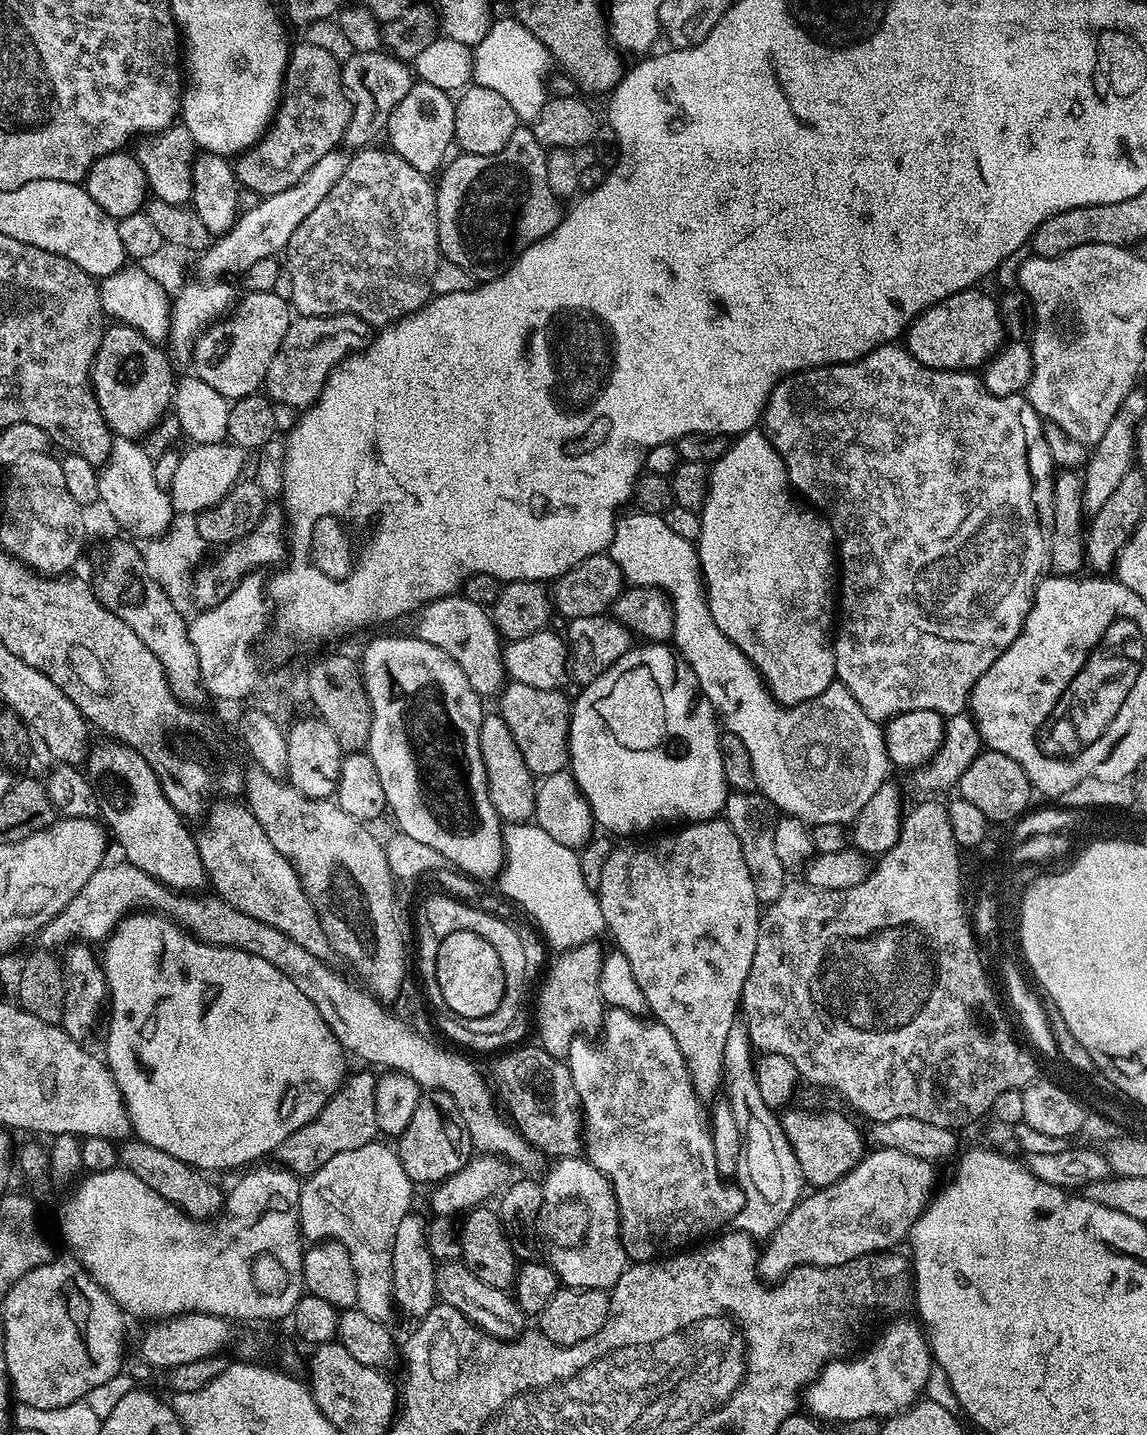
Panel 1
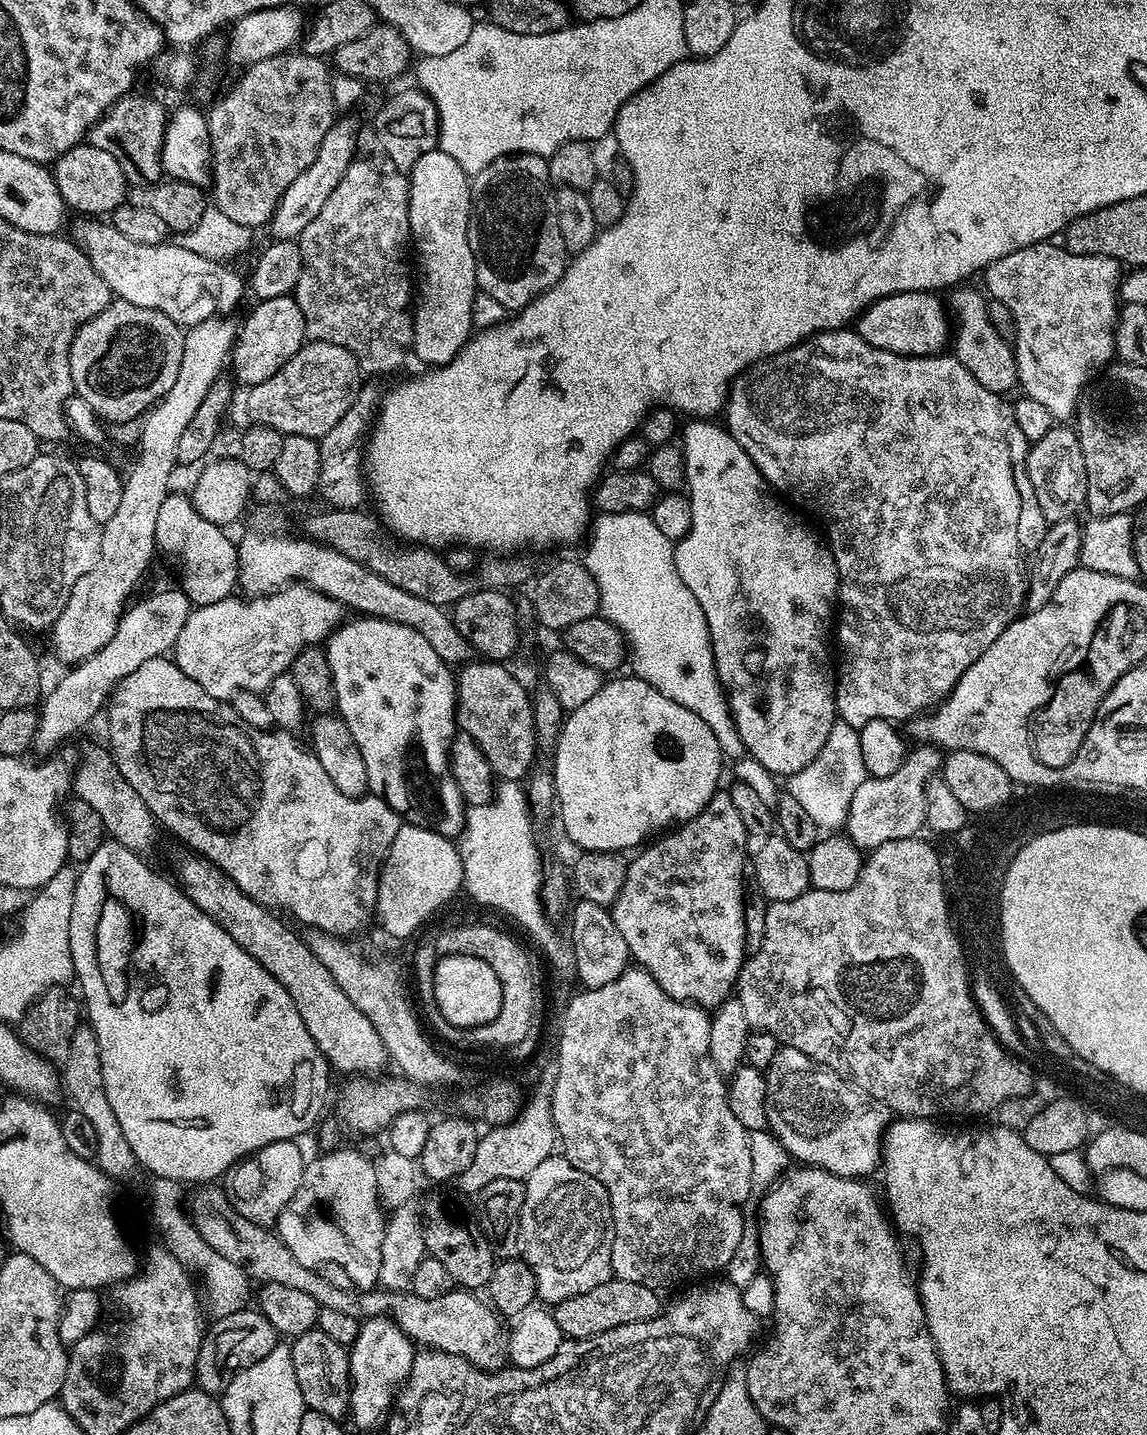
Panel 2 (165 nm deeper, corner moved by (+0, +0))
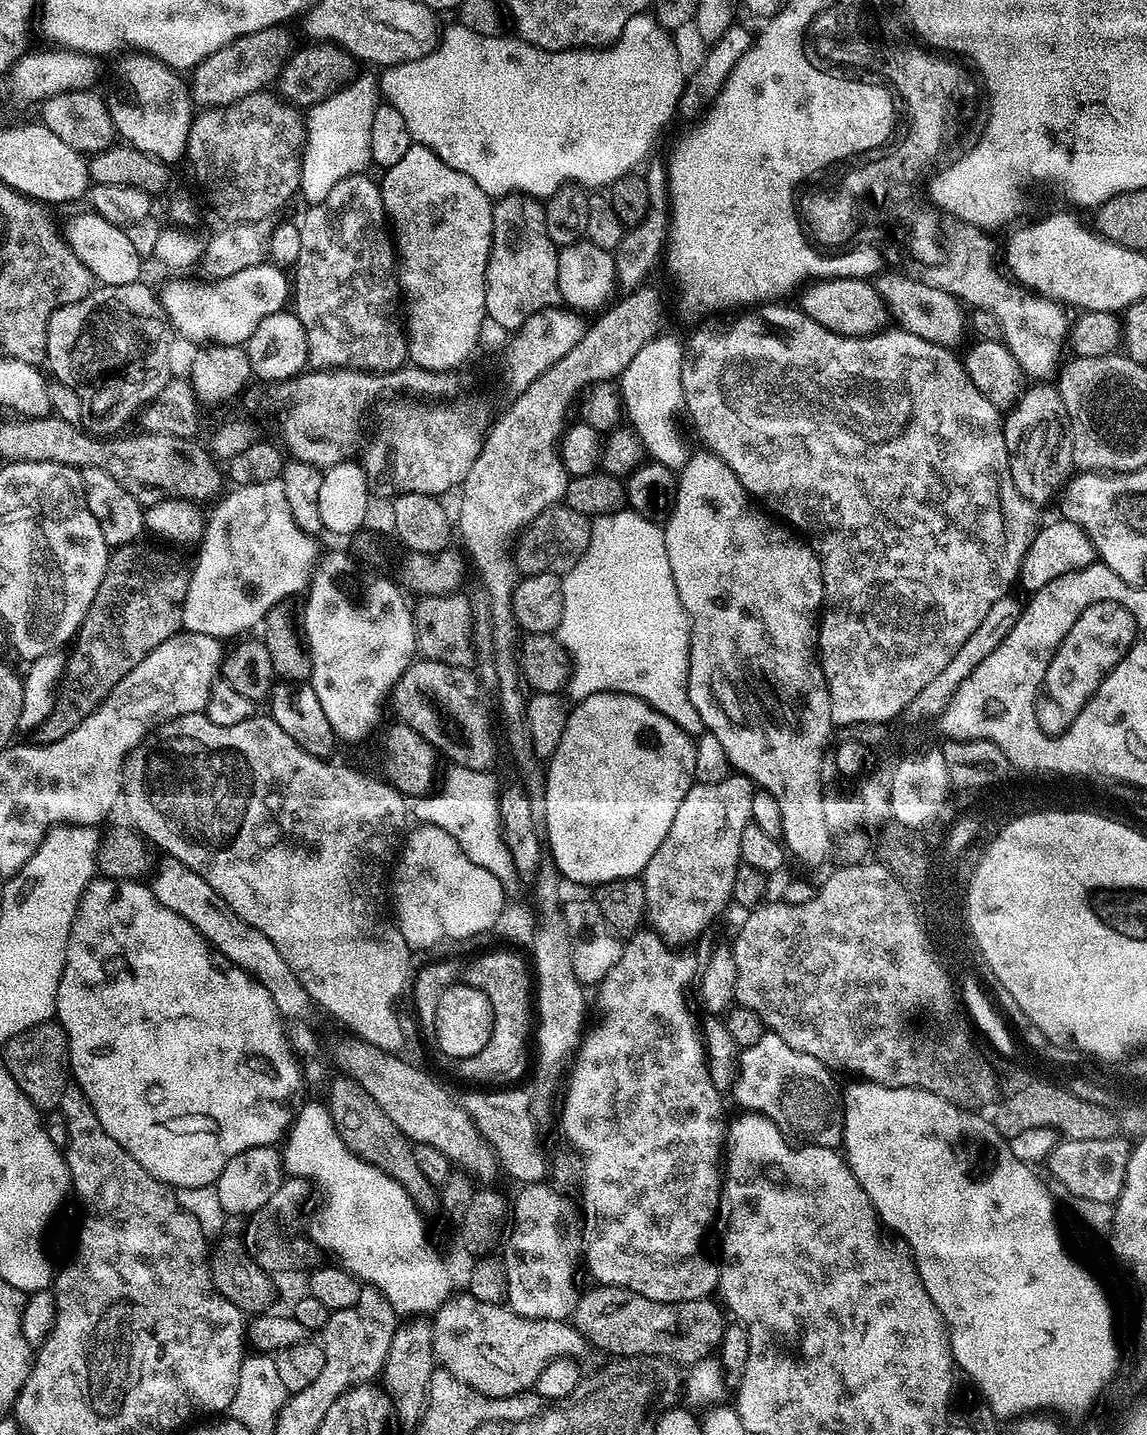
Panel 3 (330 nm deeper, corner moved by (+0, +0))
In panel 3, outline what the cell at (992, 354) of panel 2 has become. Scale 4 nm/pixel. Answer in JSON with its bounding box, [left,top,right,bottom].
[874,274,966,349]

